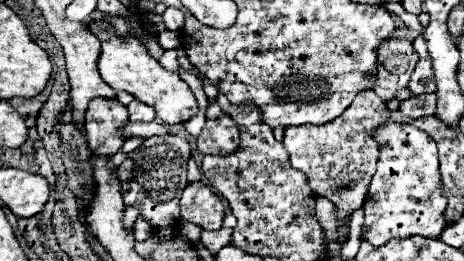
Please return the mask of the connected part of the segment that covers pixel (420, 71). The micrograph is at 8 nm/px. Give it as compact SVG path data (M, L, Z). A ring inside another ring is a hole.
M418 37L414 45L416 45L416 51L420 55L420 61L418 61L411 75L408 87L414 91L414 95L426 93L426 91L436 93L436 81L434 81L434 73L432 73L432 63L430 61L430 55L426 53L426 47L422 43L422 37Z

